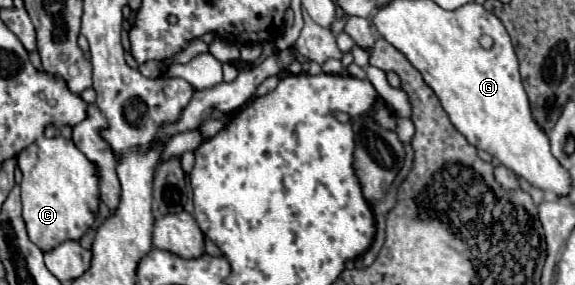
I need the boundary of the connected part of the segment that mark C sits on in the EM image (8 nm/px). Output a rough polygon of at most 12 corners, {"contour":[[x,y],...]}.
{"contour":[[63,137],[17,157],[29,239],[79,241],[99,211],[95,165]]}

